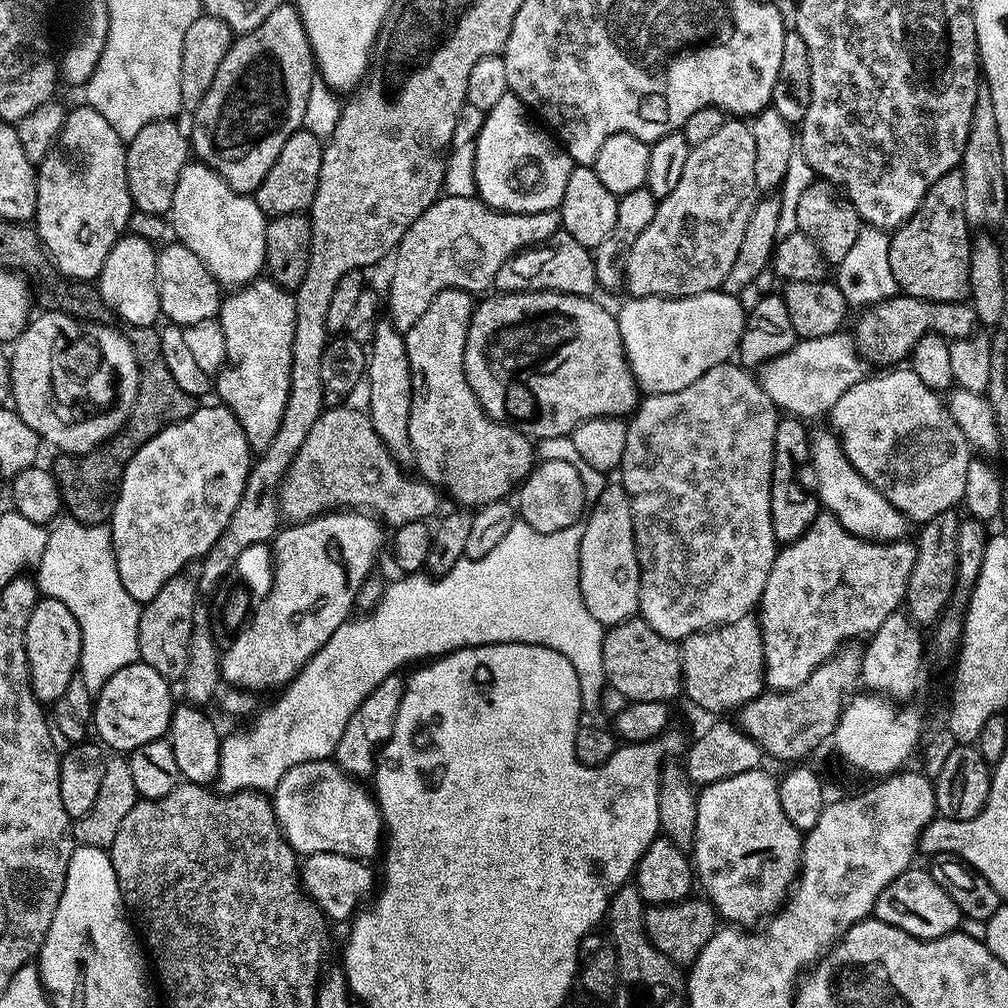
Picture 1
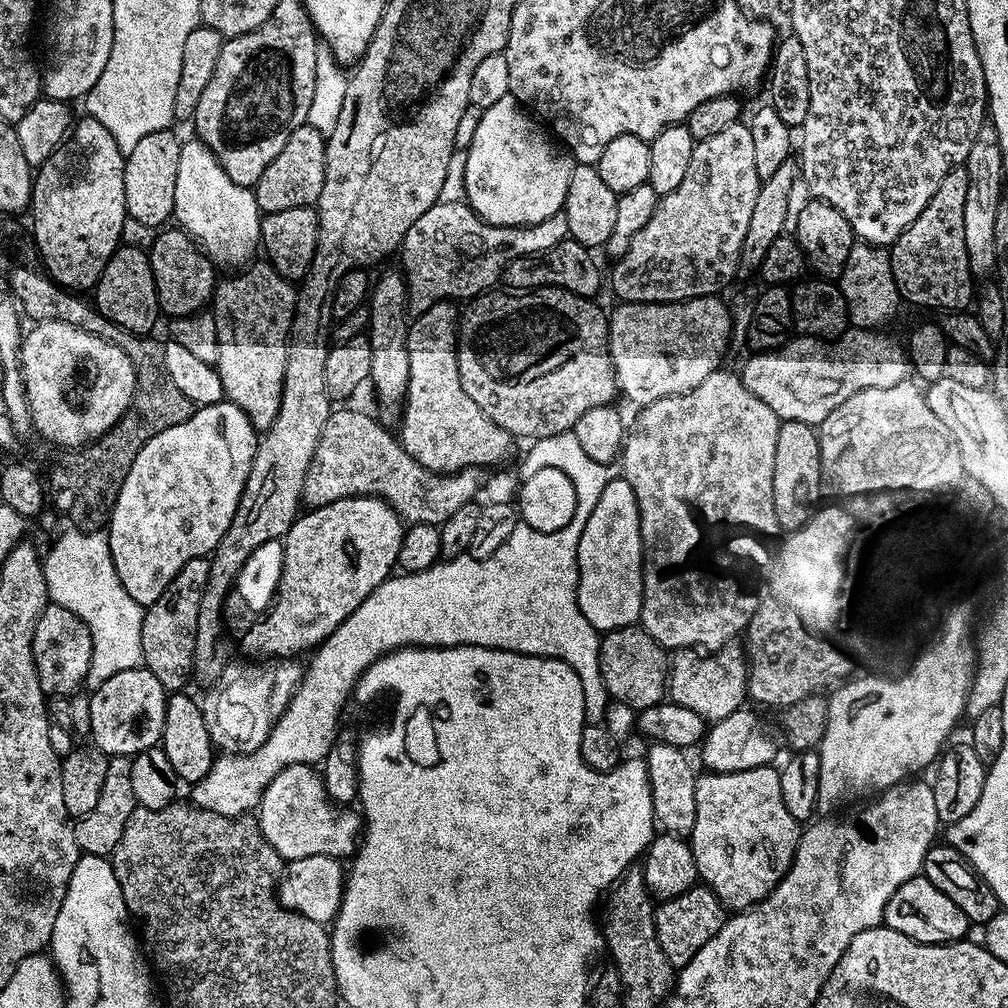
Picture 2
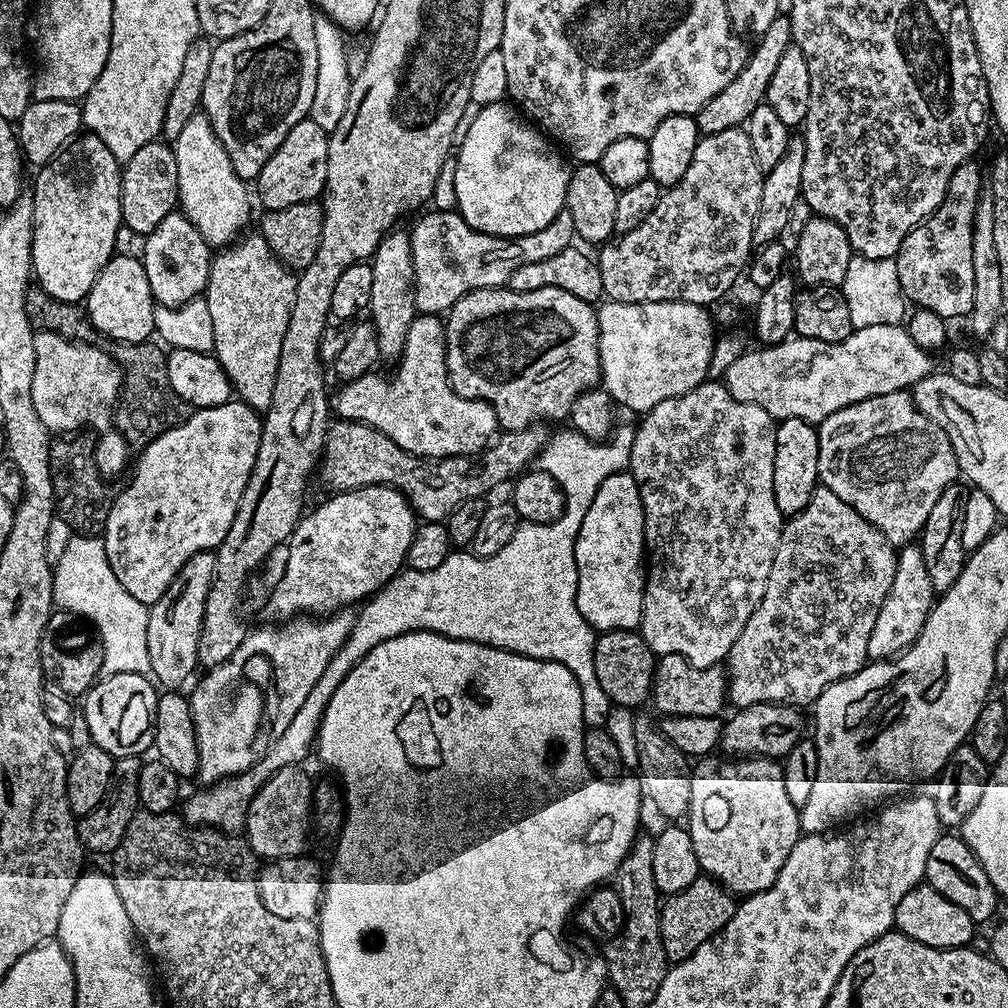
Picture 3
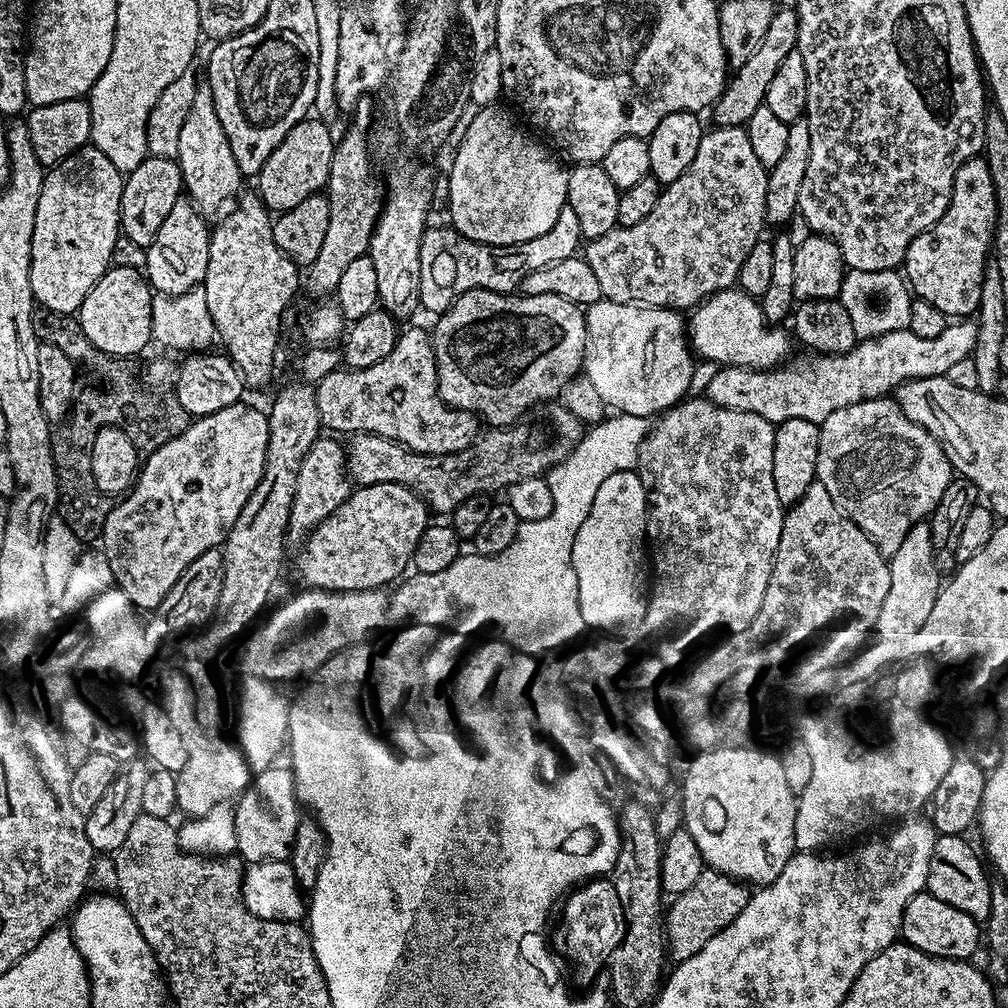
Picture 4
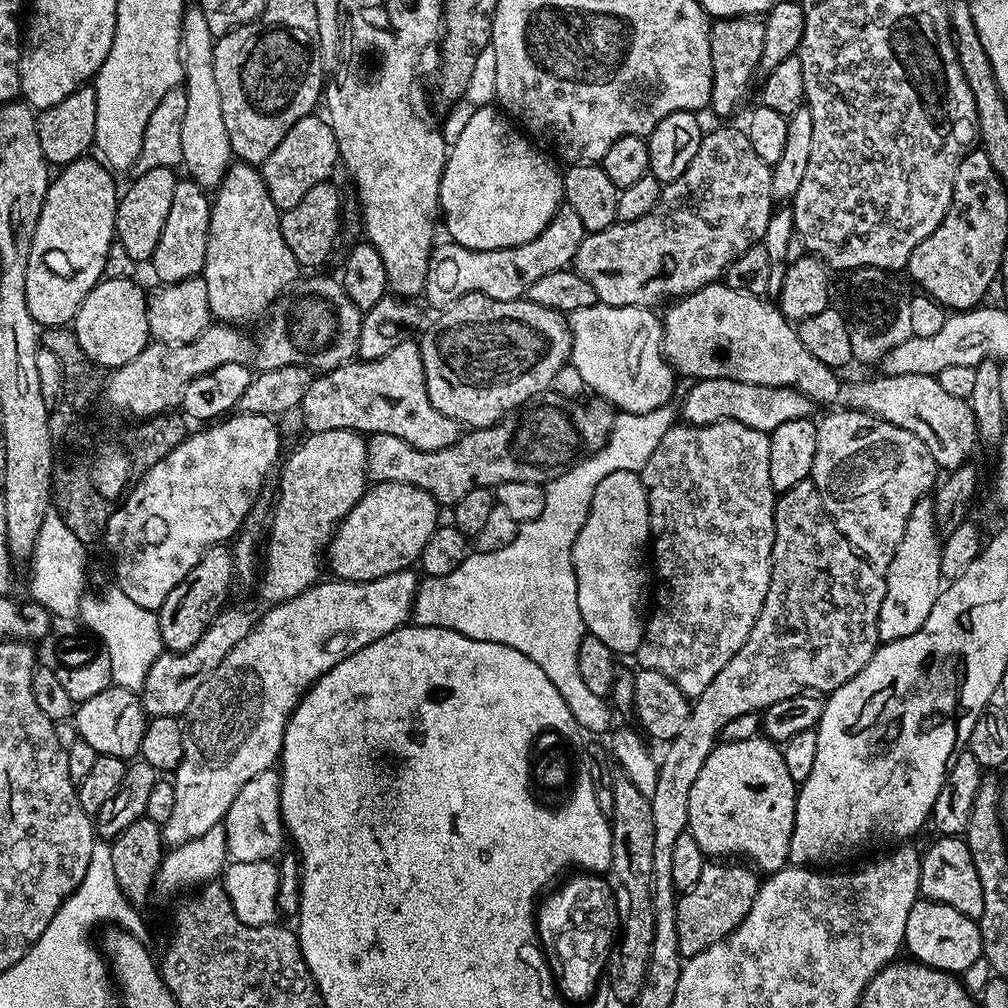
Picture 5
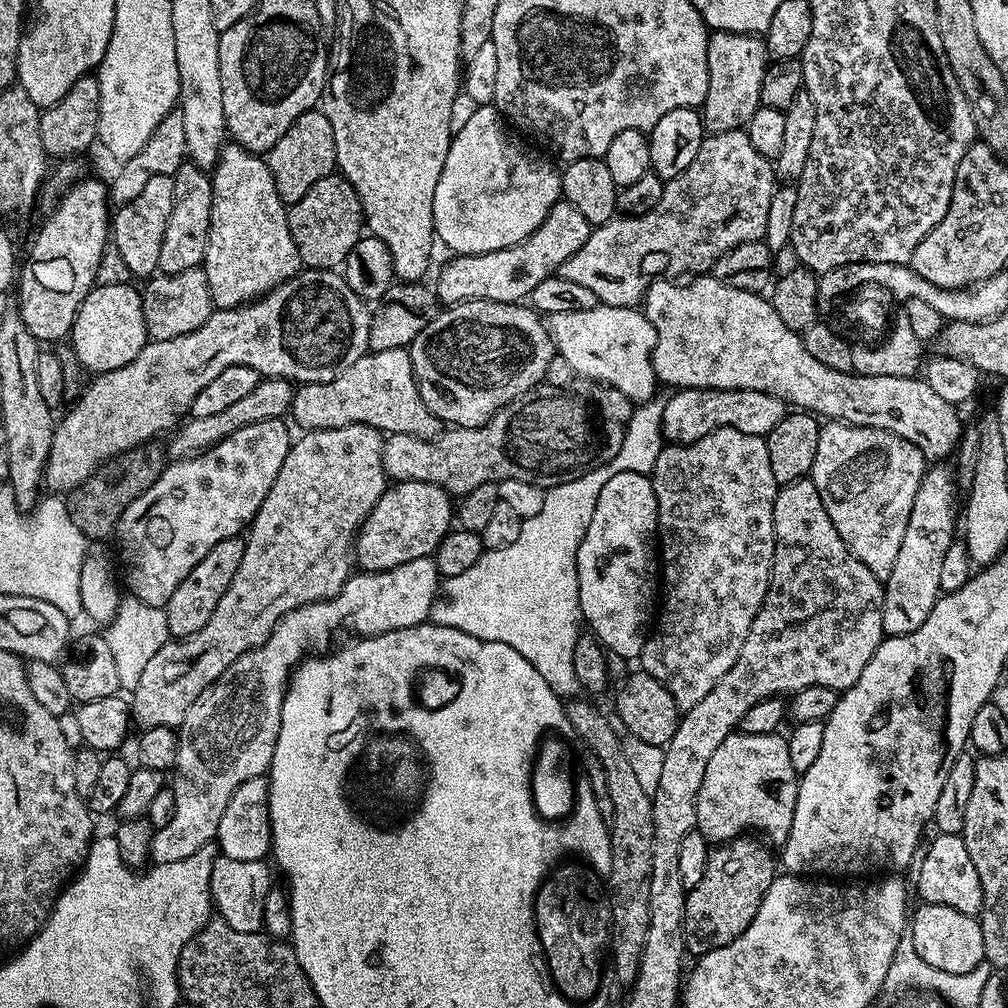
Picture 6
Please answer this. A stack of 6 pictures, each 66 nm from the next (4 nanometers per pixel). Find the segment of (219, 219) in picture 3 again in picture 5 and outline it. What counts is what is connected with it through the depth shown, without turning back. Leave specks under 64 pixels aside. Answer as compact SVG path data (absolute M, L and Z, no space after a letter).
M198 6L185 7L182 18L180 54L184 61L182 87L186 90L186 119L182 121L182 158L187 175L198 181L205 190L215 190L224 181L228 165L233 163L226 122L222 122L222 97L218 95L218 81L214 79L214 46L206 14Z

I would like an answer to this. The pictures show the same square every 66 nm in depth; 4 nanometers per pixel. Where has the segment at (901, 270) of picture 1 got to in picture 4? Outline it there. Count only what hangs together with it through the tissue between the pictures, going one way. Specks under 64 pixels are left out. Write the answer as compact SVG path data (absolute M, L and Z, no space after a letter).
M977 154L958 166L952 197L942 218L915 236L906 250L902 275L911 295L917 300L930 302L930 306L942 310L946 317L971 317L982 297L983 274L990 263L995 231L994 182L990 182L990 166L983 155Z

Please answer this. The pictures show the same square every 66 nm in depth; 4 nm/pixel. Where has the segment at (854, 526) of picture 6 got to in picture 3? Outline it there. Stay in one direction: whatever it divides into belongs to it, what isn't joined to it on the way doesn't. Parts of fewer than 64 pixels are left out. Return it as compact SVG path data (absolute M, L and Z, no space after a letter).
M911 391L854 402L819 421L819 483L834 490L893 546L913 543L924 529L934 502L958 476L948 435L912 400Z

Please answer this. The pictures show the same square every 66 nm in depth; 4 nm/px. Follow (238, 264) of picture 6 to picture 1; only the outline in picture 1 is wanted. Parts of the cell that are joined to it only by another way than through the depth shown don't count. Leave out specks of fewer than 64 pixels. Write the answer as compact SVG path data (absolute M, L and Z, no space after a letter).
M257 278L242 288L229 291L220 302L220 329L226 338L226 361L214 380L214 392L220 395L219 403L238 418L246 434L246 442L253 453L267 450L282 426L286 398L290 394L290 362L294 346L294 314L296 298L289 289L278 286L271 278Z

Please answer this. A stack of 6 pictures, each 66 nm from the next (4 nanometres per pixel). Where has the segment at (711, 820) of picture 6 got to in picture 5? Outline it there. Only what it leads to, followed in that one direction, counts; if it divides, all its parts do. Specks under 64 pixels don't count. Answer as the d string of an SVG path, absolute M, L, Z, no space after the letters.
M753 738L742 742L717 743L706 758L694 786L690 786L688 831L704 851L705 857L743 858L761 873L779 872L789 863L790 838L794 834L796 821L797 791L798 785L786 770L783 751L771 740Z

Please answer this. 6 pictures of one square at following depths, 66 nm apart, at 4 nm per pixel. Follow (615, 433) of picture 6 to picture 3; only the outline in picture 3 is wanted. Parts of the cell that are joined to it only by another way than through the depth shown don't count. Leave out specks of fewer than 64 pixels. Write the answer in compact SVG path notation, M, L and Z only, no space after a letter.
M337 419L328 429L328 439L324 442L318 476L321 476L332 487L333 493L349 492L355 488L365 488L375 484L385 484L396 488L408 500L412 511L421 521L444 522L447 521L448 515L452 511L458 506L462 506L462 502L487 497L487 492L494 491L499 484L506 483L505 485L507 485L513 478L519 477L535 461L537 454L548 443L550 432L547 432L546 429L544 424L530 424L522 430L513 432L504 430L483 452L477 452L470 456L447 456L445 460L430 460L402 450L402 446L398 446L398 442L386 438L386 434L382 434L376 428L371 428L368 424L360 424L356 420Z

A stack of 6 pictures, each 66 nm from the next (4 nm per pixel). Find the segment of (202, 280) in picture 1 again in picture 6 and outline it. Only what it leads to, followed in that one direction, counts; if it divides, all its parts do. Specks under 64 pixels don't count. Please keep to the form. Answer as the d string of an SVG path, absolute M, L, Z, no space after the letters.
M186 162L178 166L171 178L174 182L174 210L170 210L170 222L166 222L166 235L162 237L162 254L158 254L159 271L164 274L203 265L212 209L212 178L205 169Z

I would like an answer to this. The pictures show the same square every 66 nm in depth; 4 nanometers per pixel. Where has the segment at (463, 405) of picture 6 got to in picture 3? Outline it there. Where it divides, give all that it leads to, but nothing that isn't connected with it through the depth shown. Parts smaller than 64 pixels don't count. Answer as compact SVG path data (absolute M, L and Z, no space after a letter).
M505 286L503 288L479 288L466 293L448 309L444 325L444 357L453 390L462 398L483 400L484 403L489 404L496 415L497 425L509 432L522 430L530 424L544 424L549 422L548 420L567 421L572 403L583 392L597 387L602 380L600 375L600 335L598 334L596 313L597 309L593 305L588 304L582 298L574 298L574 294L570 294L566 290L558 290L554 286L542 286L542 290L530 290L529 292L515 292L512 288Z

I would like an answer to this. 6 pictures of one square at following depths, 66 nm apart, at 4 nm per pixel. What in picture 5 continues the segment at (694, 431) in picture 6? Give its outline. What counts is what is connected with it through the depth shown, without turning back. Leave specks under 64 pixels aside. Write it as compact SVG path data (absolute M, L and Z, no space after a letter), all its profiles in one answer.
M731 378L696 380L693 385L684 396L684 405L681 403L678 408L679 415L689 424L713 424L719 420L733 420L770 434L778 426L782 426L782 422L807 420L813 415L811 412L814 401L796 388L738 382Z

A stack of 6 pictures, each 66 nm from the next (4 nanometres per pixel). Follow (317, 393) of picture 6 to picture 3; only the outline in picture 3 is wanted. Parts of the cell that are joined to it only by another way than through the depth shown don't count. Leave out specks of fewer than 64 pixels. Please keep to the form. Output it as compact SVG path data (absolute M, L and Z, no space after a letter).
M417 315L410 334L406 334L404 353L398 358L400 365L392 380L373 370L362 378L341 383L331 397L331 411L341 420L356 420L378 429L415 456L445 460L447 456L483 452L497 435L496 415L483 400L462 398L453 390L444 357L444 325L439 315Z

